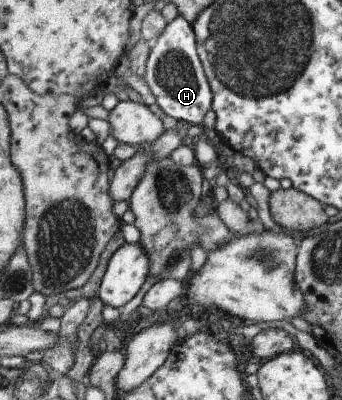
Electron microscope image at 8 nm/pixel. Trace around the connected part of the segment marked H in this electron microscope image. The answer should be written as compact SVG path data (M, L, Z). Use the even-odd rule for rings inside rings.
M181 16L166 22L159 36L150 43L144 80L155 98L155 104L165 115L180 121L181 125L201 125L203 117L210 110L212 97L195 49L191 26Z

